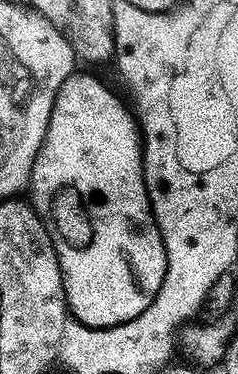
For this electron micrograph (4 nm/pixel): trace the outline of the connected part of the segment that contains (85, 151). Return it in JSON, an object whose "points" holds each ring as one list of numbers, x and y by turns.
{"points":[[75,73,66,78,64,85,56,93,56,101,52,105,52,113,48,121,48,129,44,137,40,156,40,175,50,186,54,194,54,200,50,203,50,211,54,214,52,219,52,236,55,252,58,254,59,268,62,270,63,292,66,294,66,305,69,314,89,327,115,327,121,323,132,321,156,297,160,289,160,281,164,281,164,269,166,268,166,250,162,240,162,231,158,227,155,208,152,206,152,195,146,188,147,168,143,164,143,136,140,134,139,123,135,118,135,112,129,106,122,104,121,99,114,91,109,91,94,75,81,75]]}

